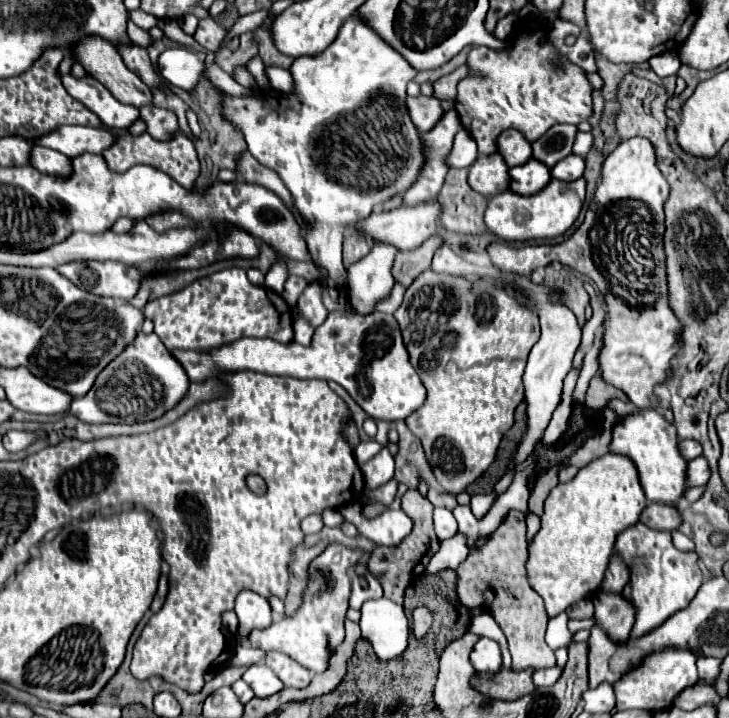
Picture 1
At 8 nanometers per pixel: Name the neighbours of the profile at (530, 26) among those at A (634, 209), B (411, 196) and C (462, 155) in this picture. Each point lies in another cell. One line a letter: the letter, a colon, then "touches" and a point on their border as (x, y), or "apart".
A: apart
B: touches (458, 118)
C: touches (473, 139)

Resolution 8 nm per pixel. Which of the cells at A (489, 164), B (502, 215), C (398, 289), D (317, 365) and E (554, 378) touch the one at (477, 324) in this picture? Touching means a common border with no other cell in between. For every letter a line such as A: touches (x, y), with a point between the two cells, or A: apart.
A: apart
B: apart
C: touches (401, 302)
D: touches (411, 365)
E: touches (530, 350)

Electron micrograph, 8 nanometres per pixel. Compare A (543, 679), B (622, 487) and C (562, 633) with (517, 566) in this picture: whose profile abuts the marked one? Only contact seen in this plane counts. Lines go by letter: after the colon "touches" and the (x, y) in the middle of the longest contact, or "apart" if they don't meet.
A: touches (545, 667)
B: touches (532, 585)
C: touches (545, 639)

